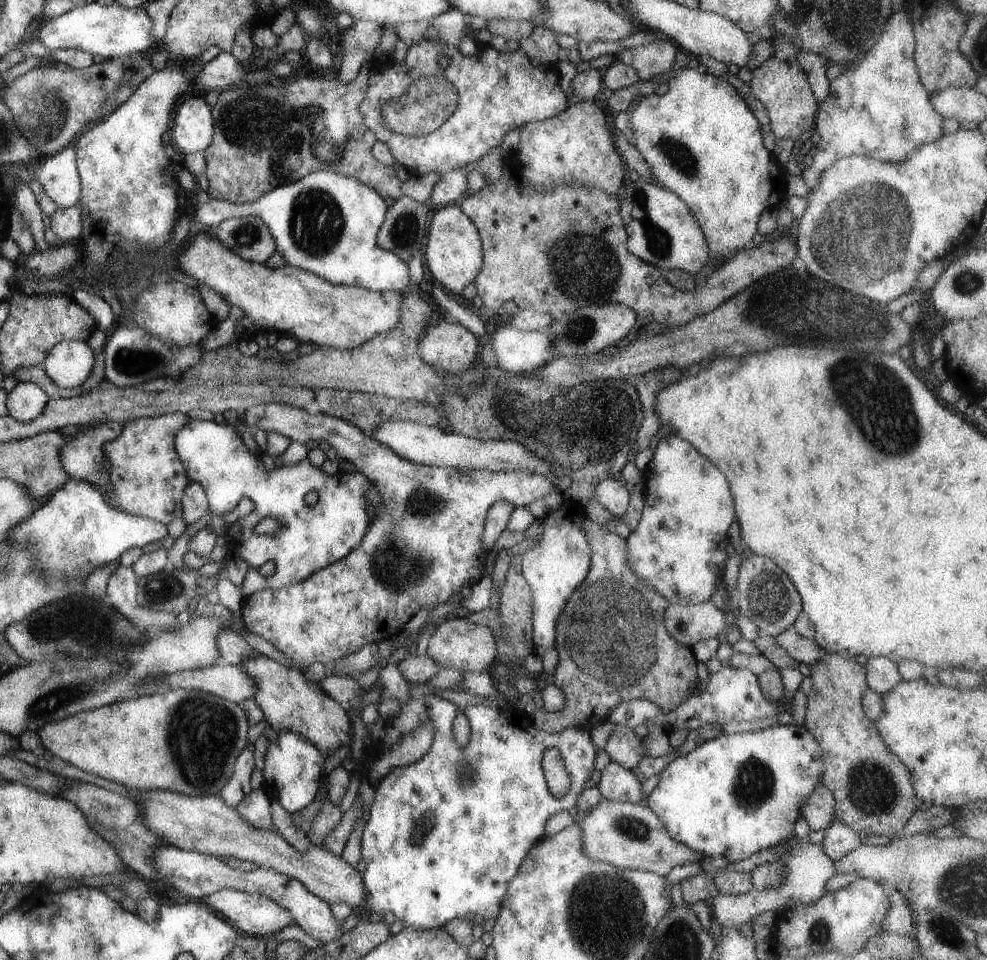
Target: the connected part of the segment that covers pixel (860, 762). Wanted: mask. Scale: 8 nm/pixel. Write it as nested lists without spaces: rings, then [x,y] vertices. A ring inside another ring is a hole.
[[[825,652],[825,655],[816,664],[811,666],[810,678],[812,678],[812,690],[807,695],[808,704],[806,704],[806,714],[803,725],[814,735],[818,744],[822,747],[823,755],[825,756],[825,771],[823,772],[821,783],[832,791],[835,798],[835,813],[834,820],[842,821],[847,827],[853,828],[861,837],[874,834],[874,836],[884,834],[893,838],[895,834],[910,820],[910,817],[919,808],[917,798],[914,794],[914,787],[911,781],[911,776],[906,765],[884,744],[880,738],[878,729],[874,722],[872,722],[864,712],[861,700],[865,694],[865,690],[869,687],[865,677],[865,670],[855,659],[845,659],[843,656],[836,653]]]

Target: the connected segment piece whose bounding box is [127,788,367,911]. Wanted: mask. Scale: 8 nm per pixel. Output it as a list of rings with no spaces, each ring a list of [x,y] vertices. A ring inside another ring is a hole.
[[[127,788],[131,795],[140,793],[139,799],[132,799],[139,805],[141,819],[159,839],[163,839],[168,845],[174,845],[187,851],[196,851],[217,857],[234,857],[243,861],[256,863],[258,867],[273,870],[274,872],[299,880],[314,896],[332,903],[344,903],[350,905],[352,910],[358,911],[360,906],[366,904],[367,890],[357,867],[350,866],[341,856],[334,855],[322,846],[315,845],[308,852],[300,852],[290,846],[279,834],[274,834],[270,829],[254,828],[243,819],[238,811],[226,804],[218,795],[190,796],[175,793],[175,791],[151,790],[138,792]]]

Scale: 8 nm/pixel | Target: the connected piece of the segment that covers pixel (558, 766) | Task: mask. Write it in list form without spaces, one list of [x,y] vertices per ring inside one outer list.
[[[555,746],[544,750],[541,765],[551,794],[555,797],[564,796],[570,788],[571,780],[560,750]]]

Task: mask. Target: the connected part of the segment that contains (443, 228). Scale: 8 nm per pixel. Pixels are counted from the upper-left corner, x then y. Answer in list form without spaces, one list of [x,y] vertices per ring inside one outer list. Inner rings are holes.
[[[457,203],[434,209],[429,222],[426,264],[435,281],[452,293],[461,294],[464,287],[478,276],[483,265],[483,244],[480,234]]]

